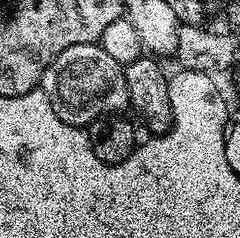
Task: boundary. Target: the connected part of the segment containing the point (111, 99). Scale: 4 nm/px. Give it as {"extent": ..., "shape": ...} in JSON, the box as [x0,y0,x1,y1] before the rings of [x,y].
{"extent":[40,42,130,128],"shape":[[[79,42],[63,50],[46,68],[40,86],[54,104],[54,112],[71,126],[87,128],[99,118],[127,111],[130,106],[124,66],[95,42]]]}

